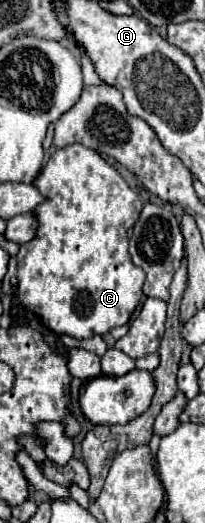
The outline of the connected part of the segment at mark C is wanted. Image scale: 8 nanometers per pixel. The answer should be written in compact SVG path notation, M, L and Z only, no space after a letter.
M70 144L56 150L34 180L34 186L44 196L44 202L34 210L34 216L38 218L36 236L22 244L16 256L16 302L38 316L46 328L52 328L52 332L66 334L76 340L90 338L94 334L102 336L112 328L126 324L142 300L144 284L144 270L134 266L126 234L128 228L136 224L142 210L138 194L96 150L82 144Z

